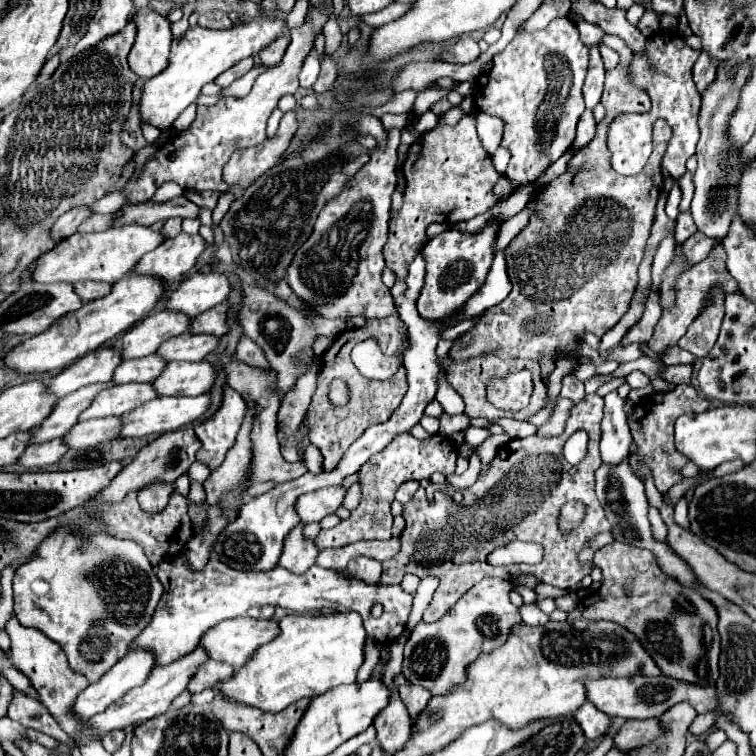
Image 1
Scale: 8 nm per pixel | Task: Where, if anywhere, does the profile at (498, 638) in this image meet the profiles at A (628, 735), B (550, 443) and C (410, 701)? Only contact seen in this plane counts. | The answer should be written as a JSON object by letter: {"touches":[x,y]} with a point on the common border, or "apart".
{"A":"apart","B":{"touches":[465,593]},"C":{"touches":[422,687]}}

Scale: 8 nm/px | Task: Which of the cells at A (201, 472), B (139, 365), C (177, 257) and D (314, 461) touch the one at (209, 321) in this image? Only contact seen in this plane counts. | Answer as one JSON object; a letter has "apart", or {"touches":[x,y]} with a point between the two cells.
{"A":"apart","B":"apart","C":"apart","D":"apart"}

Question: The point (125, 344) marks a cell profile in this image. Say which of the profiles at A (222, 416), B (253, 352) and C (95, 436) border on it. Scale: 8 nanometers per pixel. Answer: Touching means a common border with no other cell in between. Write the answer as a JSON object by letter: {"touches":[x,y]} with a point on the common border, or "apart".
{"A":"apart","B":"apart","C":"apart"}

